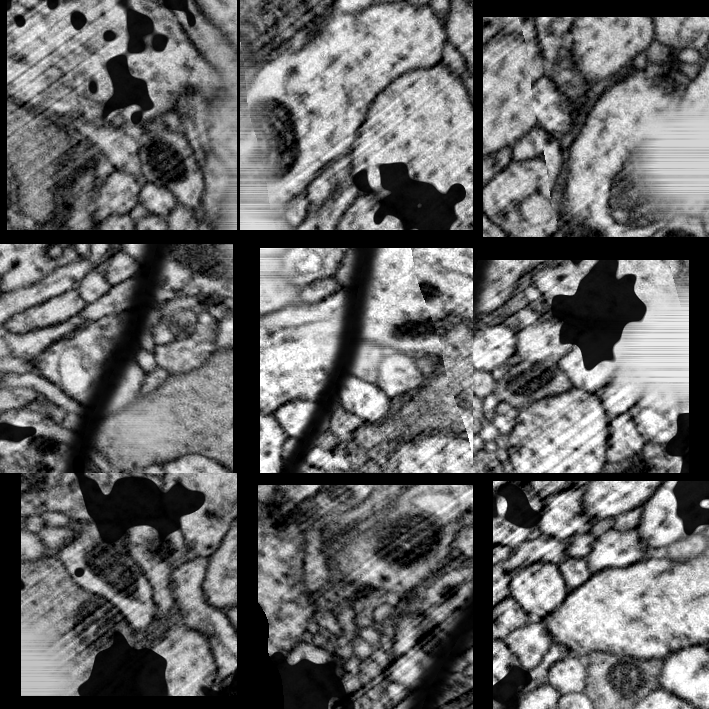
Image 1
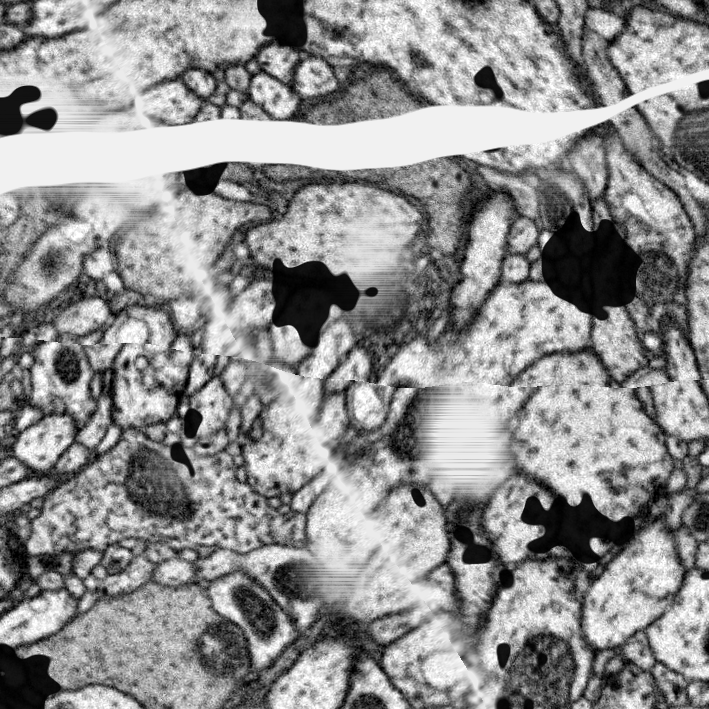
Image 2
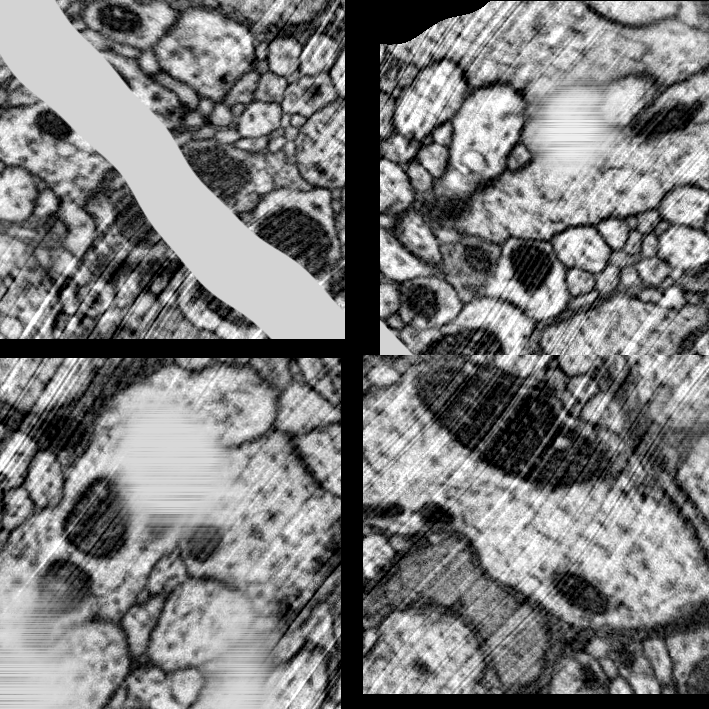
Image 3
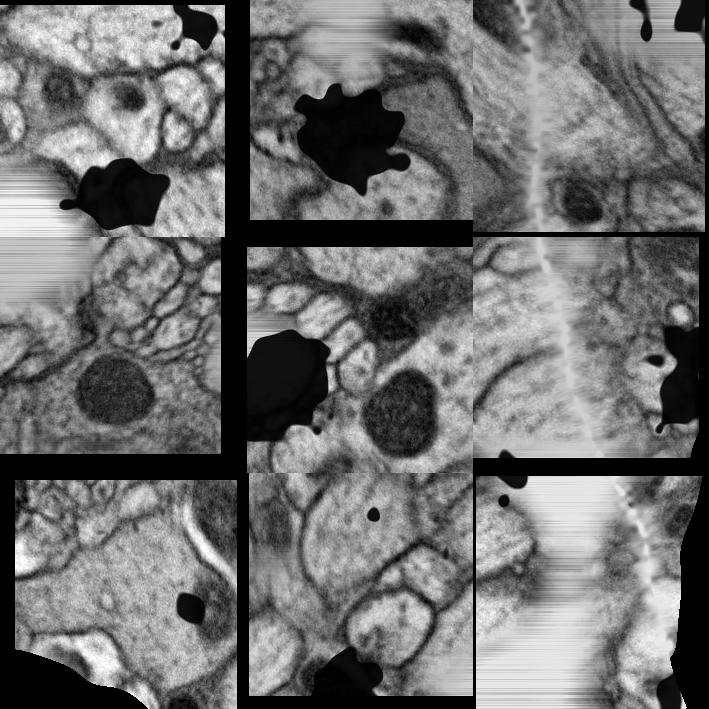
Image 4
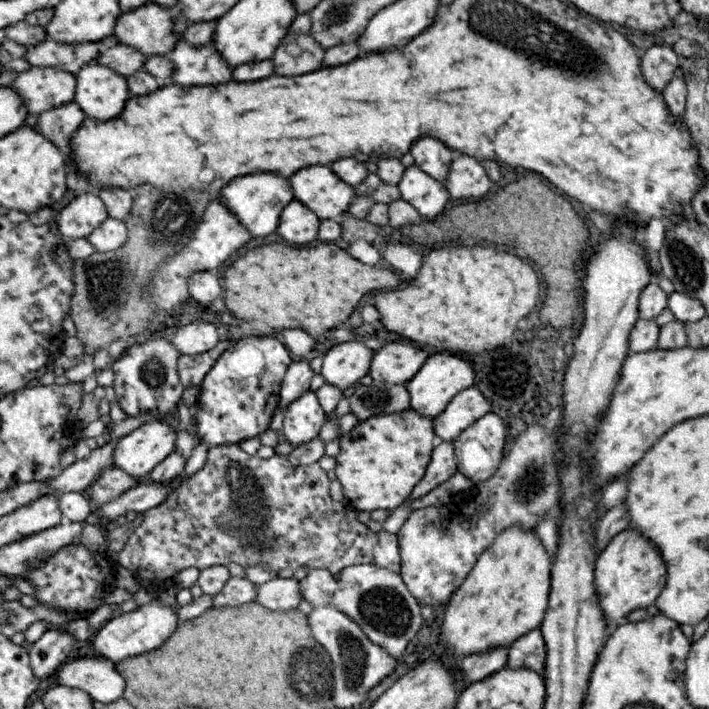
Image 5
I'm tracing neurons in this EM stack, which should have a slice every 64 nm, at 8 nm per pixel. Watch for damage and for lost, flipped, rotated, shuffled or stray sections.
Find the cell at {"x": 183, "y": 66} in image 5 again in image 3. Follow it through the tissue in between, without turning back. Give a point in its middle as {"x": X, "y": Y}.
{"x": 433, "y": 158}

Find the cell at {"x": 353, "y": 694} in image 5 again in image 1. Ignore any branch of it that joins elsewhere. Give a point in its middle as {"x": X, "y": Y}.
{"x": 98, "y": 560}

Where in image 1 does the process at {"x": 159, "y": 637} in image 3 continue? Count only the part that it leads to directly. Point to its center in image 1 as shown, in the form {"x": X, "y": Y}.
{"x": 613, "y": 26}

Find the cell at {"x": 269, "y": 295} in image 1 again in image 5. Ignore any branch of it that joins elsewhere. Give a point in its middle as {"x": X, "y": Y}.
{"x": 297, "y": 54}

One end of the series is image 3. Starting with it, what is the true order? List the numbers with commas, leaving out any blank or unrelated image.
3, 4, 1, 2, 5

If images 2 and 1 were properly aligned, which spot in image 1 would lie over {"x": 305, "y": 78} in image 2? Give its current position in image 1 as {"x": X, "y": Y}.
{"x": 394, "y": 373}

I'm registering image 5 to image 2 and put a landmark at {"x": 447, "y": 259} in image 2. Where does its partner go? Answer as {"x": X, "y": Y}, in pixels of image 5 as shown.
{"x": 565, "y": 334}

